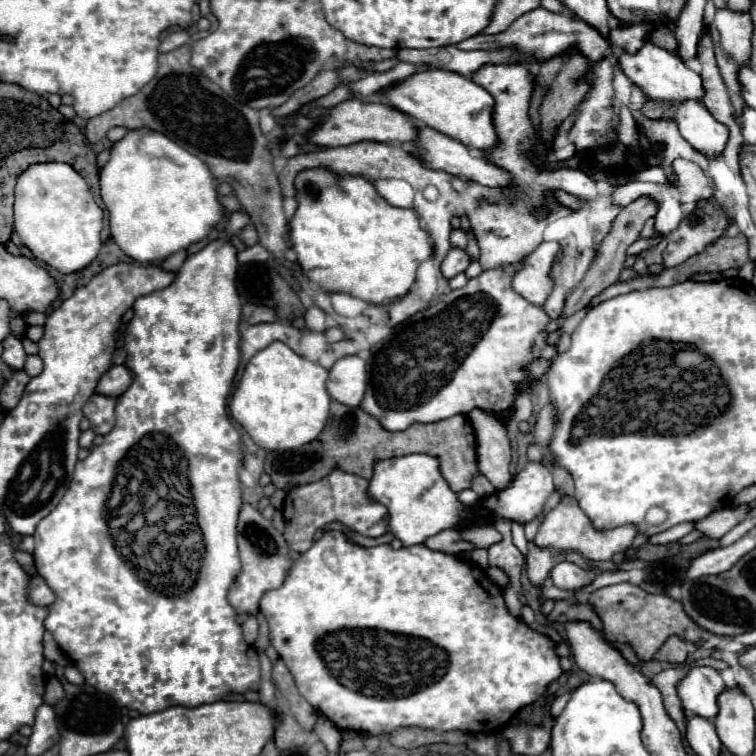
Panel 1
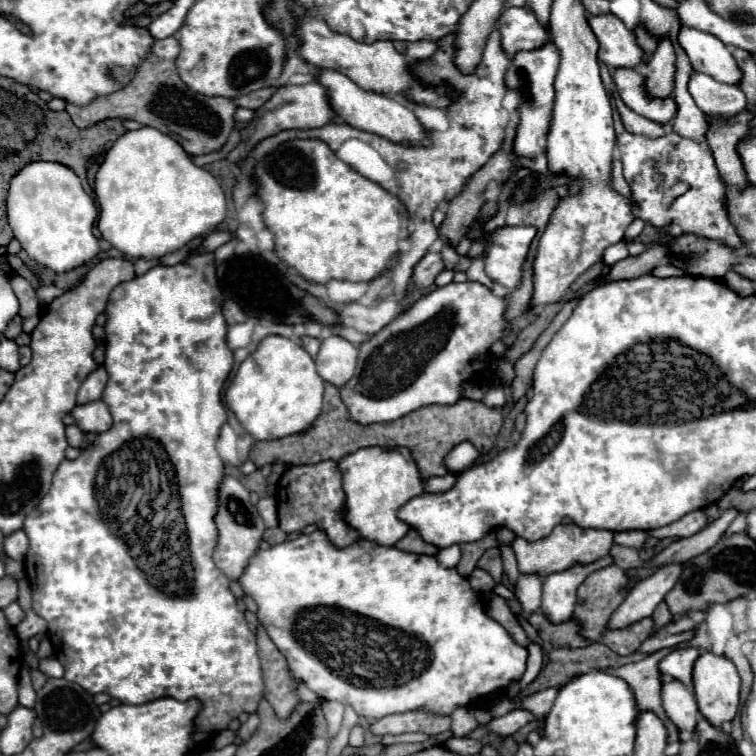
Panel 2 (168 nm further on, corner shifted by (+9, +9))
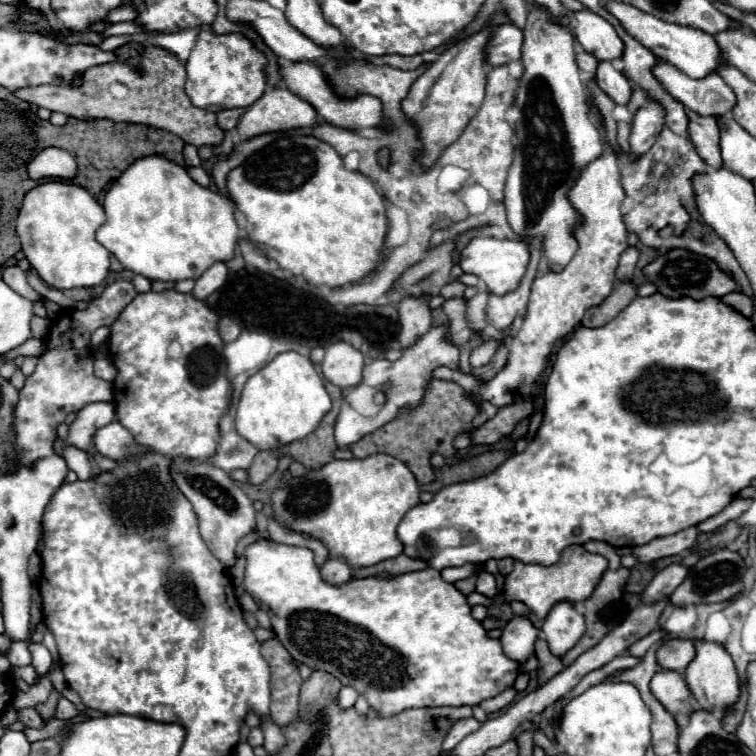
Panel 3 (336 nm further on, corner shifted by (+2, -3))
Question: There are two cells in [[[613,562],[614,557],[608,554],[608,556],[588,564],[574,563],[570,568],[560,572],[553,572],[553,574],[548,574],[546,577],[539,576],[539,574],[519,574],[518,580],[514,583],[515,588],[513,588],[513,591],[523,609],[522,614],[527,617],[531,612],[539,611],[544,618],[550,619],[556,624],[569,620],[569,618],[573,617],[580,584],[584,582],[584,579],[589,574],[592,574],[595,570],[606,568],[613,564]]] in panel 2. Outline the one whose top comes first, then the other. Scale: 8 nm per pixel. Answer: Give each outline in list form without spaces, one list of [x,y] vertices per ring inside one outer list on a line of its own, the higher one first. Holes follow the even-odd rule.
[[[608,554],[595,562],[574,563],[566,570],[543,577],[540,614],[556,624],[569,620],[573,617],[580,584],[589,574],[606,568],[613,562],[614,557]]]
[[[521,573],[514,585],[513,591],[523,609],[522,614],[527,617],[531,612],[540,612],[543,577],[539,574]]]

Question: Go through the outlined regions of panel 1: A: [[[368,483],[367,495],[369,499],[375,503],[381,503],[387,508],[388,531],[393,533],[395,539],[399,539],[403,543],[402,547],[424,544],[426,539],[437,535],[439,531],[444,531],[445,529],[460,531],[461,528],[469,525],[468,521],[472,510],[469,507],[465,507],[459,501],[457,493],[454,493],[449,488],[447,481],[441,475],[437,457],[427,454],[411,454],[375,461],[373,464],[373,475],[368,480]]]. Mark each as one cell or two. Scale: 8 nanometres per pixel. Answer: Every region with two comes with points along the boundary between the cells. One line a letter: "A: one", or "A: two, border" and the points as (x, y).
A: one

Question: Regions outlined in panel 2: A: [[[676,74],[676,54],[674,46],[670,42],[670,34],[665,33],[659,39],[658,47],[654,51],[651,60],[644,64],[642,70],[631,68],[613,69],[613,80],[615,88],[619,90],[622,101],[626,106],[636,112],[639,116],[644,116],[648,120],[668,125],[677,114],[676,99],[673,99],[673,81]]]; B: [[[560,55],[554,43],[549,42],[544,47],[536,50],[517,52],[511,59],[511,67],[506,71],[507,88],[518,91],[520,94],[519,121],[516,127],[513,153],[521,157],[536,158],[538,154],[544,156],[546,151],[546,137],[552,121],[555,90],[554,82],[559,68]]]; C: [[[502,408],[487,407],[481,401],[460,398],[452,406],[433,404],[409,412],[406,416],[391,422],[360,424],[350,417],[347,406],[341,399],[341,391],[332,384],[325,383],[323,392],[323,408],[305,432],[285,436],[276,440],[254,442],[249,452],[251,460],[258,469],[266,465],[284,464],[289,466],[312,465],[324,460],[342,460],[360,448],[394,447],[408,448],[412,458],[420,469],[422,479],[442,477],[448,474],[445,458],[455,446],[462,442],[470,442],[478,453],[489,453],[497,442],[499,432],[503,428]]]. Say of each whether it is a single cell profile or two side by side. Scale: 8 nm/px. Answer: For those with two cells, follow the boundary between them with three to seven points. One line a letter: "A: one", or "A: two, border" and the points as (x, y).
A: two, border (642, 70), (645, 87), (653, 95), (672, 93)
B: one
C: one

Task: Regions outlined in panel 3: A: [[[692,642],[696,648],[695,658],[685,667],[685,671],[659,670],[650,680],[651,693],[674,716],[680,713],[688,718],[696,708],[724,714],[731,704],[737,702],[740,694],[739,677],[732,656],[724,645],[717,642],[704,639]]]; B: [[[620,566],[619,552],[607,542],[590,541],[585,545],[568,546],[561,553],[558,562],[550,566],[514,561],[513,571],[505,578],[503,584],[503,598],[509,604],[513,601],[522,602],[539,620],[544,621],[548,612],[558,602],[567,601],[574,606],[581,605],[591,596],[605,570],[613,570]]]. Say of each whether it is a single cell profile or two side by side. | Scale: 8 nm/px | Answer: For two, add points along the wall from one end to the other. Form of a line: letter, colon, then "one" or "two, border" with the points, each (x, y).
A: two, border (682, 671), (684, 682), (697, 707)
B: two, border (582, 547), (602, 555), (606, 559), (608, 568)

